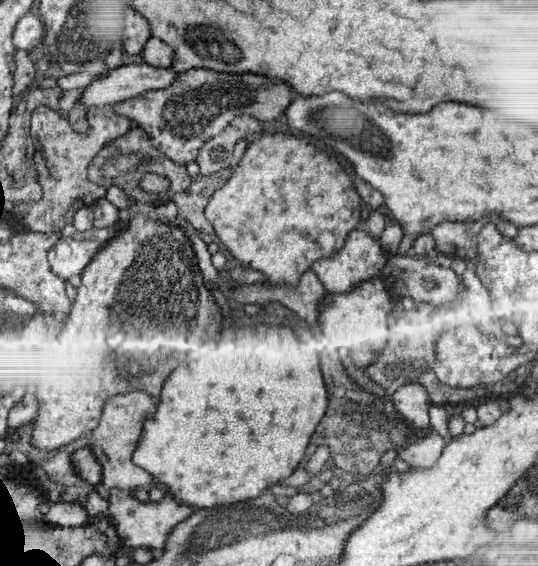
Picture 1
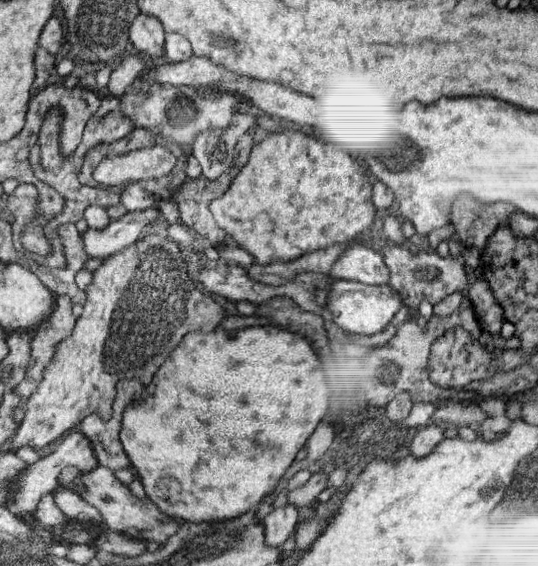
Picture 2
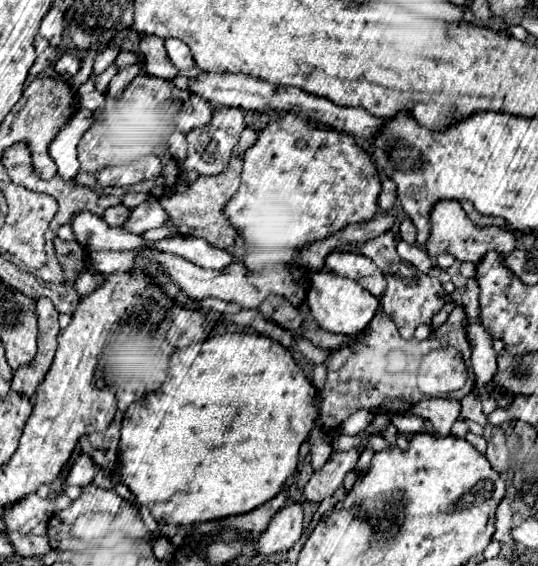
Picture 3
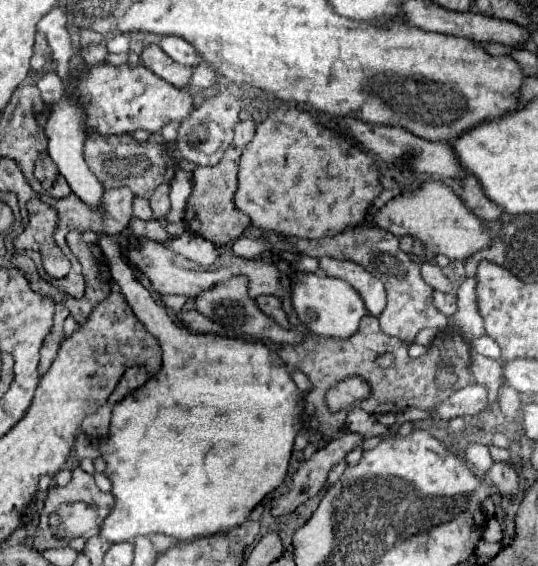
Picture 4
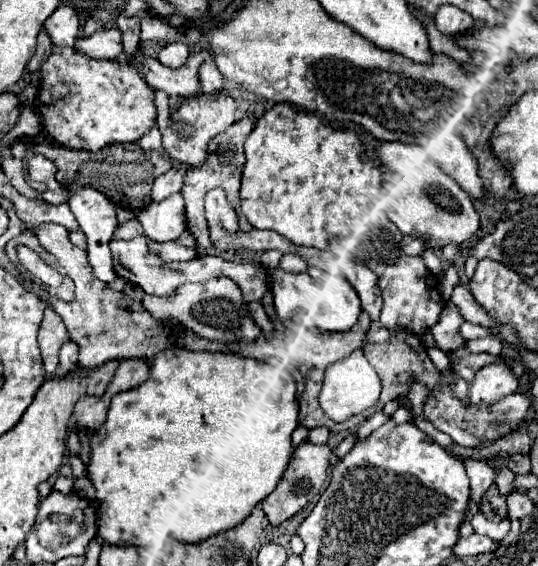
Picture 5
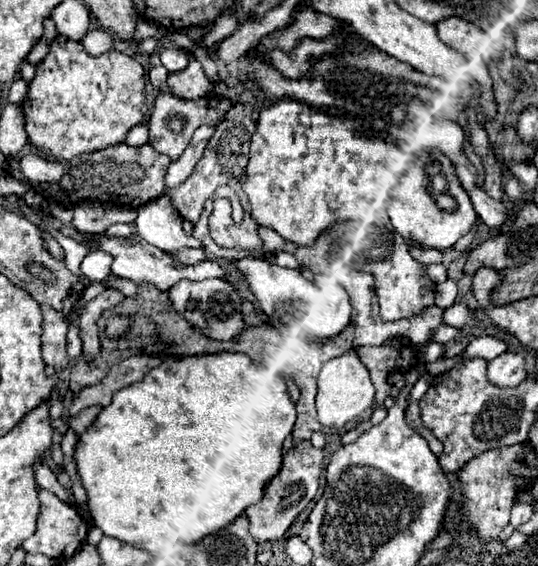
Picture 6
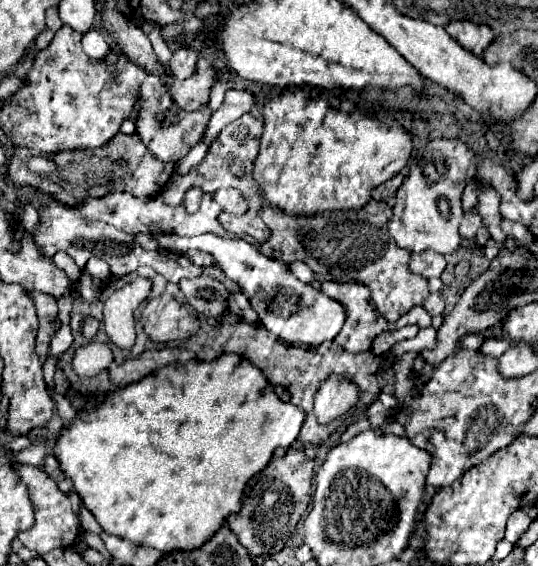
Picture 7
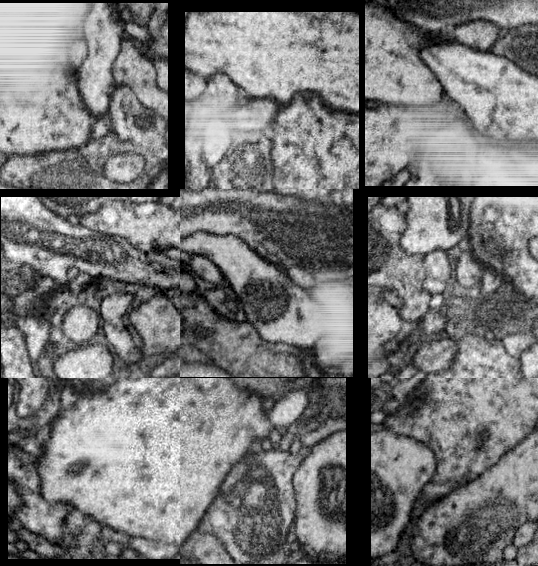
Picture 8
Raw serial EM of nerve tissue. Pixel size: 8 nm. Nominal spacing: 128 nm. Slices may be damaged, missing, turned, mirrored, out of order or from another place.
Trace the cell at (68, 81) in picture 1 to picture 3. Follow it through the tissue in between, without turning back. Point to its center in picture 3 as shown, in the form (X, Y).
(128, 58)

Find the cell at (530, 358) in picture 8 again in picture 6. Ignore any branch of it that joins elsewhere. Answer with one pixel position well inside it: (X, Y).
(508, 370)

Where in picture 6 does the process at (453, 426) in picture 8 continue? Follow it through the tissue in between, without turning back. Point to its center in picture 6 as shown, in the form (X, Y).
(465, 413)

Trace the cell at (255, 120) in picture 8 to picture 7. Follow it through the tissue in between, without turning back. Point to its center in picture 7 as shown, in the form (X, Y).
(237, 103)

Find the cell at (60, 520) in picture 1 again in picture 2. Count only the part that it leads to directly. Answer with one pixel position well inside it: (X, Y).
(70, 503)

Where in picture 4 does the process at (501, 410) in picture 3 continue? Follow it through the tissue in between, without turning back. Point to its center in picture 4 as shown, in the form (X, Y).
(535, 415)

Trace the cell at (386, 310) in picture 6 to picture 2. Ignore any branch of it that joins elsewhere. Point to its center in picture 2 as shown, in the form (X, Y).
(415, 276)

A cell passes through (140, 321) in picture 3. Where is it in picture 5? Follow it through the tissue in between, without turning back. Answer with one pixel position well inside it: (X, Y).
(0, 502)

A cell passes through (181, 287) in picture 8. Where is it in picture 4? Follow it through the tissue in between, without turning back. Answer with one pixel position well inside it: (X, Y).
(229, 304)

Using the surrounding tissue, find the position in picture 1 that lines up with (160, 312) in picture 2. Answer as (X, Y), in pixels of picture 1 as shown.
(161, 319)

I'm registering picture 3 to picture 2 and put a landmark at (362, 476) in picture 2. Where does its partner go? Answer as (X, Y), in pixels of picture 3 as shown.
(371, 474)

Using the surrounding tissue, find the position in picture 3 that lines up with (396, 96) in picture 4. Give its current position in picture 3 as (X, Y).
(400, 96)

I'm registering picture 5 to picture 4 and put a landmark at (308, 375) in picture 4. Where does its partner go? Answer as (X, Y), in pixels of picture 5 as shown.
(312, 368)

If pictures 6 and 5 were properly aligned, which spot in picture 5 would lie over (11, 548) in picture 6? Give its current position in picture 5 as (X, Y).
(10, 549)

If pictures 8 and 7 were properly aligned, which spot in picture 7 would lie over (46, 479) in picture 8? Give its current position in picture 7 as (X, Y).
(39, 486)

